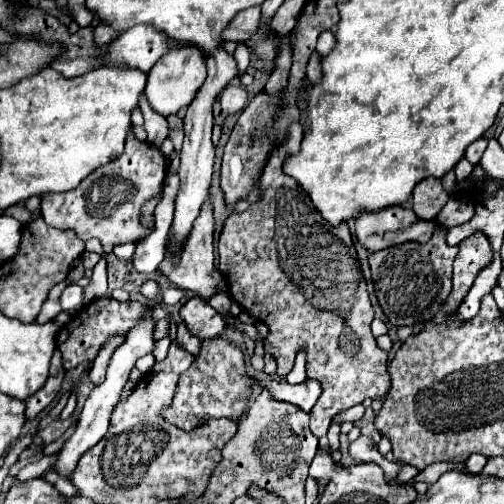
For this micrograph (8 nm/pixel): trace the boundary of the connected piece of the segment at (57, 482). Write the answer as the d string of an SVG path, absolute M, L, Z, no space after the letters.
M55 471L43 475L43 479L47 479L47 481L49 481L49 483L51 483L63 497L77 497L77 495L79 495L79 489L77 489L71 481L67 481L65 477L57 475Z

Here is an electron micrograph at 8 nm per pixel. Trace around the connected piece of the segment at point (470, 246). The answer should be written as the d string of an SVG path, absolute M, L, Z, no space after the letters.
M476 233L459 243L459 255L453 263L453 289L445 301L445 307L431 319L431 323L445 323L447 315L453 313L461 305L461 299L465 299L469 293L479 271L485 269L491 261L493 249L485 235Z

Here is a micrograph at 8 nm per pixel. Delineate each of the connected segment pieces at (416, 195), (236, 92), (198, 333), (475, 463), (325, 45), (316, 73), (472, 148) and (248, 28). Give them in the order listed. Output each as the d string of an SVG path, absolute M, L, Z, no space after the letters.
M425 179L417 183L413 191L413 211L425 221L433 221L437 213L445 207L447 199L449 195L441 187L439 179Z
M229 84L219 95L221 115L214 120L213 145L217 146L224 119L233 113L241 111L248 102L248 94L242 86Z
M201 297L189 299L181 309L181 317L187 323L189 331L199 339L219 337L227 327L223 317Z
M473 453L473 455L467 459L467 469L469 469L471 473L481 473L481 469L485 467L485 463L487 463L485 455L481 455L481 453Z
M328 30L321 33L319 43L317 43L317 51L319 51L321 55L327 55L333 47L335 47L335 37L333 37L333 32Z
M313 51L313 55L309 57L307 63L307 79L309 81L321 81L321 63L319 63L321 55L317 51Z
M479 137L477 141L473 141L469 147L467 147L467 151L465 151L465 157L473 163L473 165L477 165L479 163L479 159L481 159L481 155L483 155L483 151L485 151L485 147L487 147L487 137Z
M251 7L251 9L245 9L245 11L237 13L231 19L231 23L225 27L223 39L225 41L247 41L257 31L259 17L261 17L259 7Z

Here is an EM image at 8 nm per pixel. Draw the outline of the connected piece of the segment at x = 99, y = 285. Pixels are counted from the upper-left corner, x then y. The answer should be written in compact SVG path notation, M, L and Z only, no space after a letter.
M101 259L95 269L93 269L93 277L89 281L89 285L85 287L85 295L83 295L83 305L91 303L93 299L99 299L107 293L107 269L105 269L105 259Z

